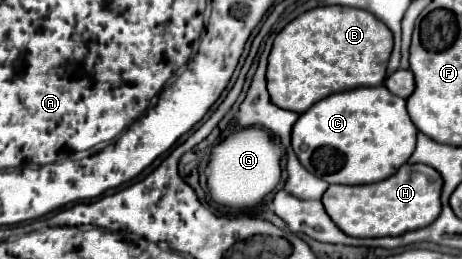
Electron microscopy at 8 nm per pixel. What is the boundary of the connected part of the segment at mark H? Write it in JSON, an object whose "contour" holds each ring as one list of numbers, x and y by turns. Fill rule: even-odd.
{"contour":[[406,163,392,177,368,185,330,185,322,197,330,219,350,237,388,237,426,227,440,215,442,175,428,165]]}

